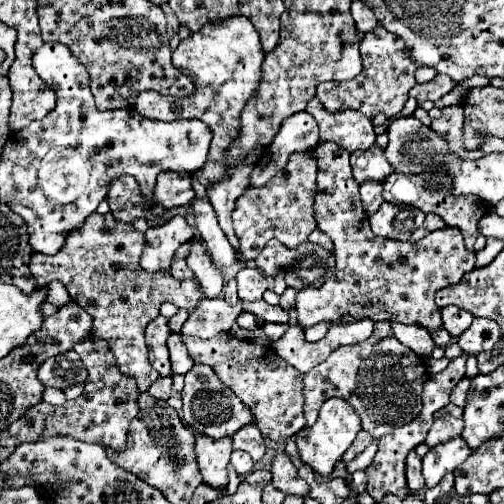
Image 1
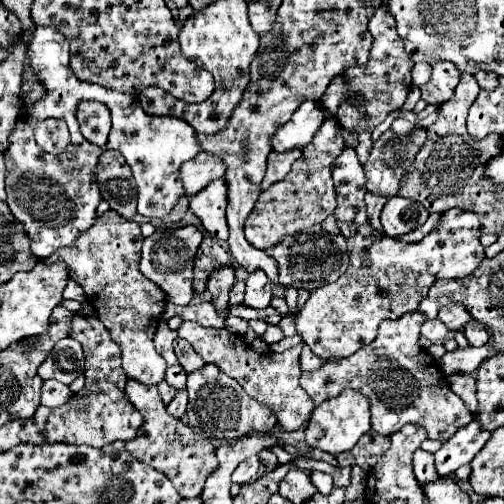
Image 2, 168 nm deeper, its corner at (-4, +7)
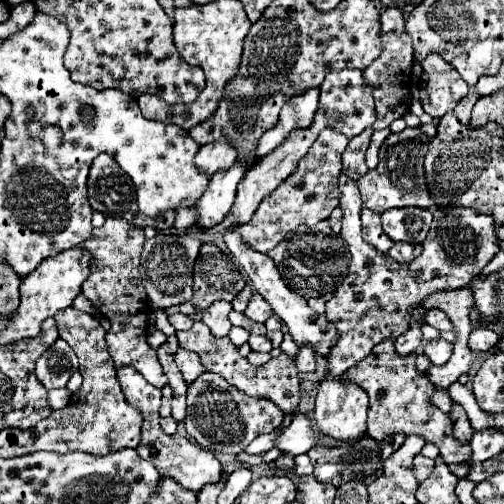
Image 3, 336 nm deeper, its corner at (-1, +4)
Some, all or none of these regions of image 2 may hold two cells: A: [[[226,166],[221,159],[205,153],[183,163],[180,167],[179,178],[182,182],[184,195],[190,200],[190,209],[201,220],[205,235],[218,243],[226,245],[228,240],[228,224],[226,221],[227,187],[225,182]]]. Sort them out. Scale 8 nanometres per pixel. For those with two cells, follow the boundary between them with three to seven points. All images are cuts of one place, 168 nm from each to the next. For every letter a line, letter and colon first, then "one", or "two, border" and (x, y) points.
A: two, border (223, 177), (215, 178), (189, 199)

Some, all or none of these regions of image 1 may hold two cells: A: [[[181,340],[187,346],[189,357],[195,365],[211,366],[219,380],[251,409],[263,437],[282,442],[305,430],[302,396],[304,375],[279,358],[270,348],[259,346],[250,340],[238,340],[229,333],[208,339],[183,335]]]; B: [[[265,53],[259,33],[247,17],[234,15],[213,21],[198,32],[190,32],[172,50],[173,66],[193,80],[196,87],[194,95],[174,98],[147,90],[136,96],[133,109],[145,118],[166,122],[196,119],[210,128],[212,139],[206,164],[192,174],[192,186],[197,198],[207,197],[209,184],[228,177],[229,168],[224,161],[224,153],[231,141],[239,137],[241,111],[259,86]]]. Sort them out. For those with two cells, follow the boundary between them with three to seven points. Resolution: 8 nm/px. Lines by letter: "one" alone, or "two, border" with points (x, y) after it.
A: one
B: one

